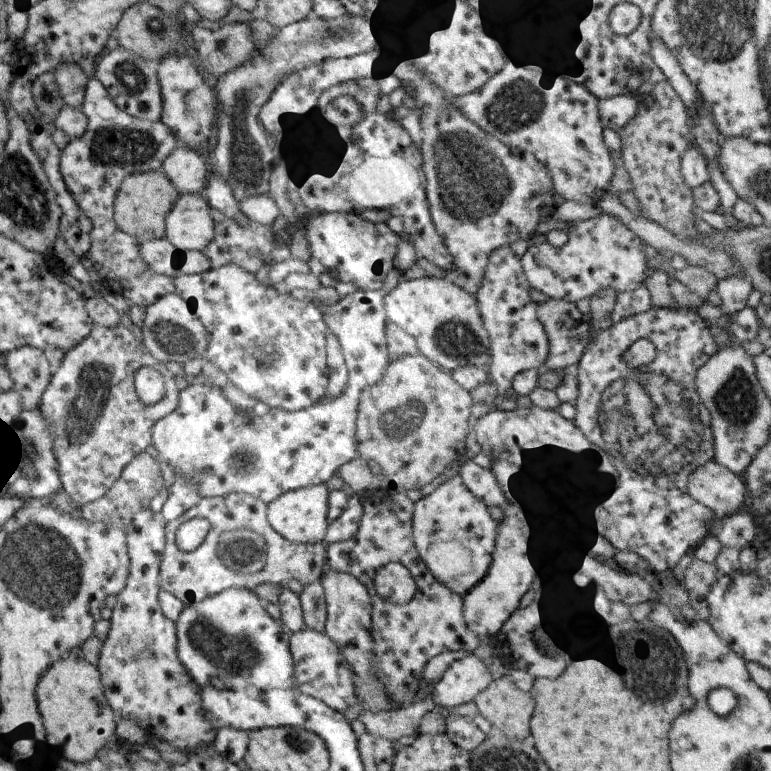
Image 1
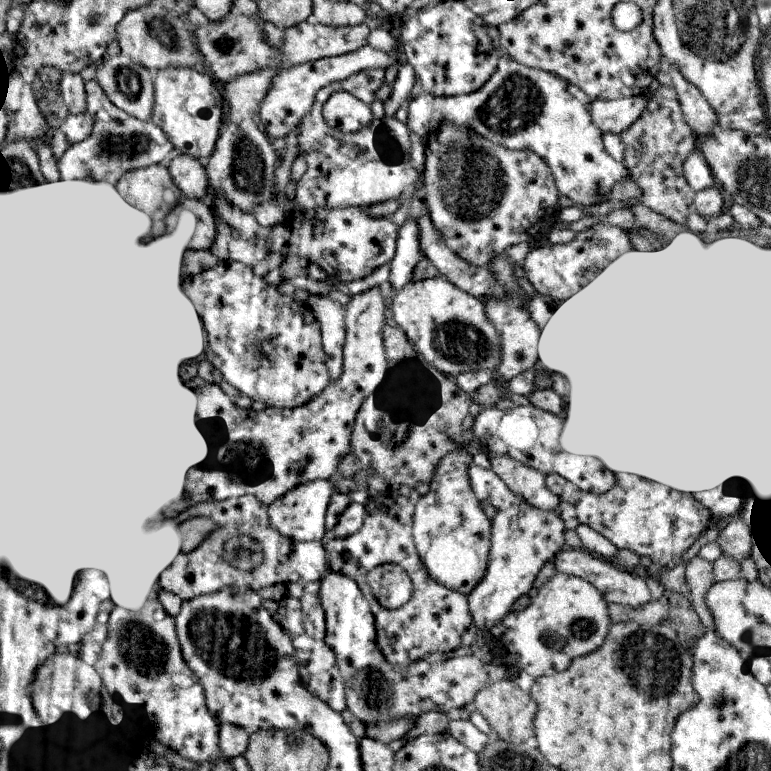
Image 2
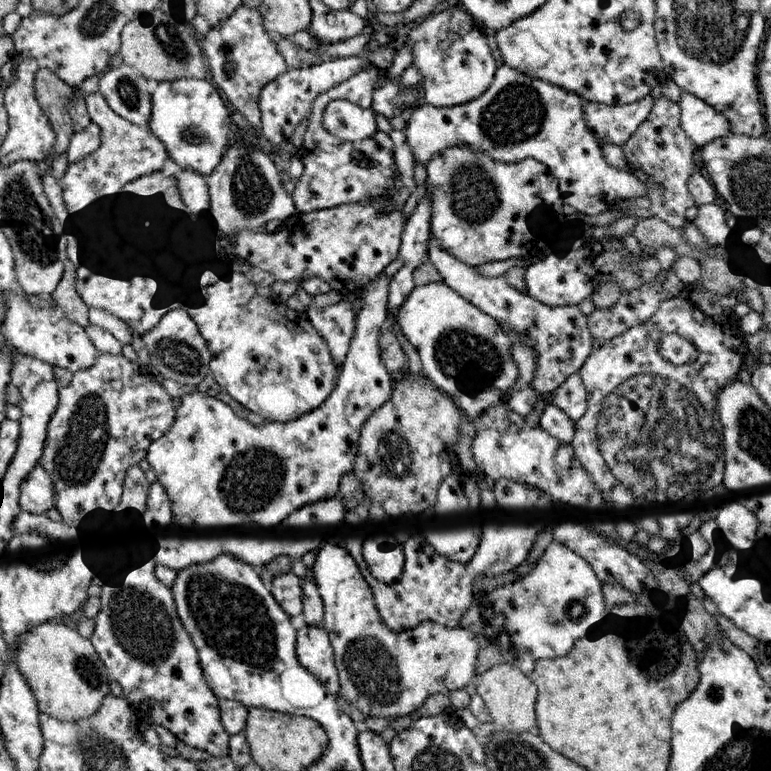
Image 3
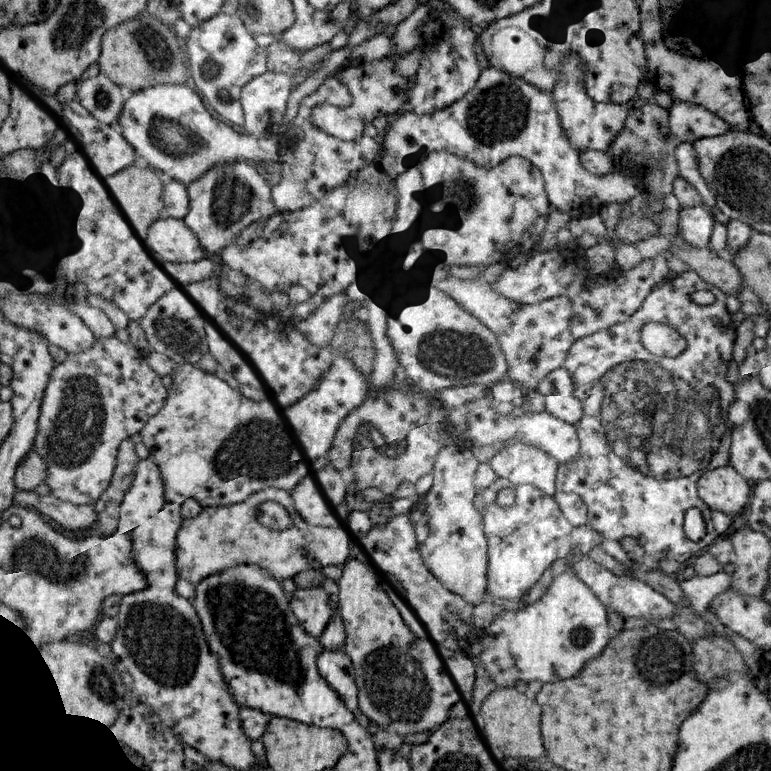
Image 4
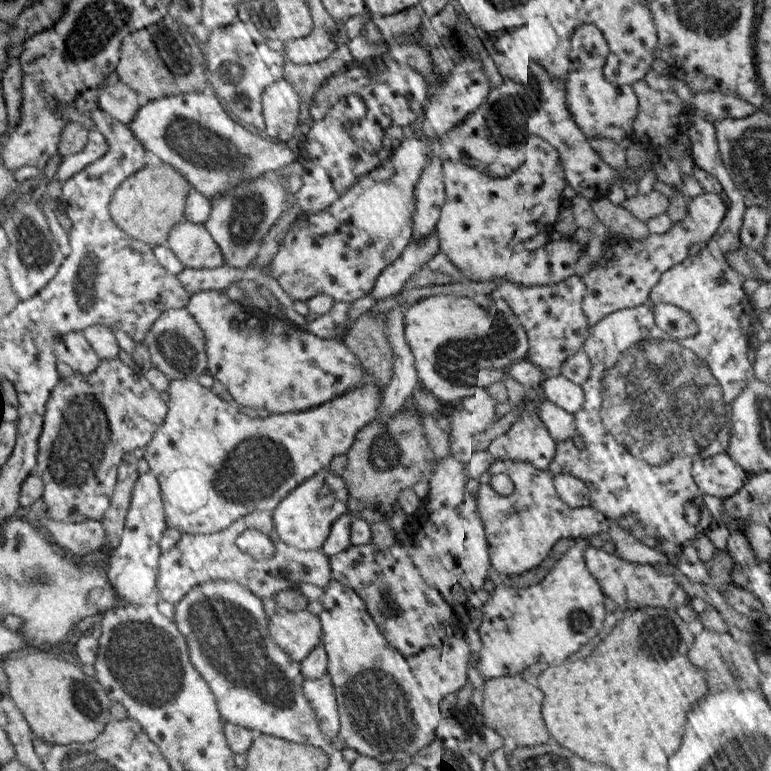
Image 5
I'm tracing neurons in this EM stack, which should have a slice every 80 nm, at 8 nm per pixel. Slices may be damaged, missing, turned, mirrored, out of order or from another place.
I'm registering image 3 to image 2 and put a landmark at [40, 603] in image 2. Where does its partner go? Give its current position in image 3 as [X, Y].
[36, 575]

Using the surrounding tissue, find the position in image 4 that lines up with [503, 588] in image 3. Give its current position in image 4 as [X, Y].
[509, 618]

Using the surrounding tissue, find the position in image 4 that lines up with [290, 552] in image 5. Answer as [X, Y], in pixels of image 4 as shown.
[312, 528]

